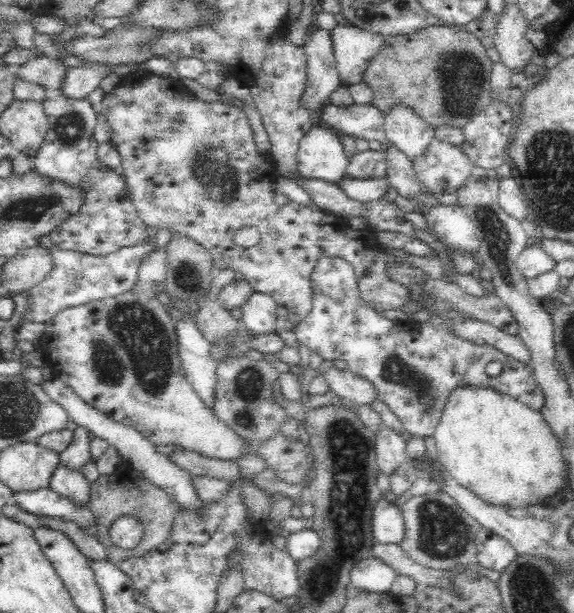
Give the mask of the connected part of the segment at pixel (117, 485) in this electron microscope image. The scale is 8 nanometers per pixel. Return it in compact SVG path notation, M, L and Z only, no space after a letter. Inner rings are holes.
M122 460L112 473L101 475L88 486L91 489L89 509L94 514L95 534L99 542L106 548L106 558L112 563L118 564L120 561L124 561L126 557L140 555L140 553L156 549L157 545L168 539L170 529L172 529L172 521L178 513L178 503L172 496L160 490L148 479L140 477L138 471L132 469L126 461ZM122 516L132 516L144 526L144 535L136 547L122 549L118 546L114 548L111 539L108 537L111 524Z

